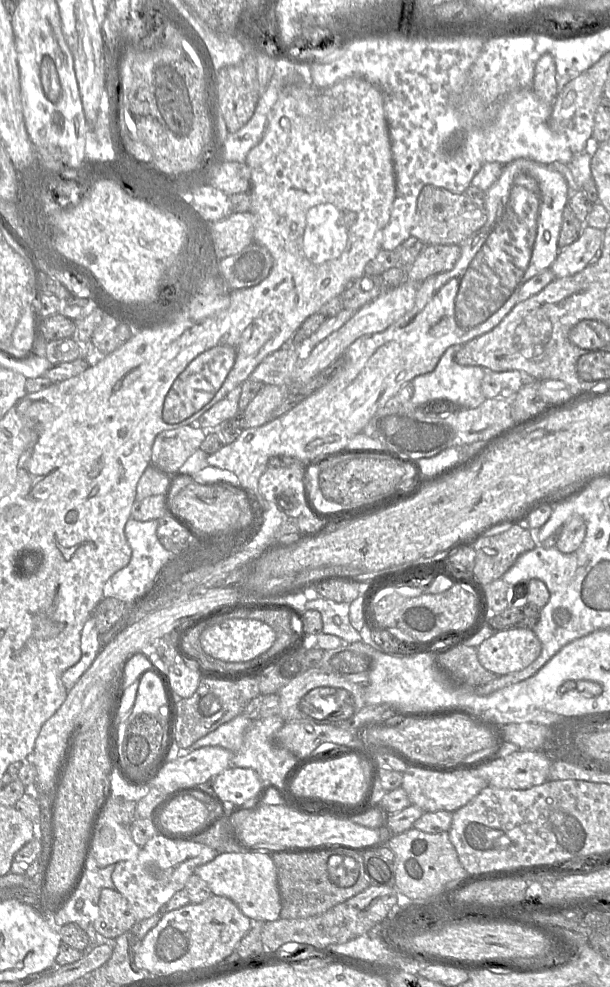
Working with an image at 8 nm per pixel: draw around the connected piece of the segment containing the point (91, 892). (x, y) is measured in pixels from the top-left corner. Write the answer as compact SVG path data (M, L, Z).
M91 853L76 892L65 907L50 919L52 927L61 928L68 923L77 923L86 931L89 923L94 922L99 916L101 889L116 889L112 881L114 869L115 864L99 867Z

